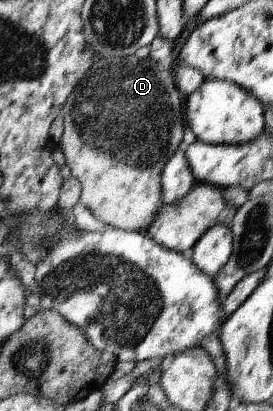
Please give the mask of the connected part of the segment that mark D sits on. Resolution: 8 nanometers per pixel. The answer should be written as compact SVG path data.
M95 55L92 68L85 74L80 84L76 86L71 96L69 96L68 101L65 102L64 109L61 110L65 123L59 148L62 149L65 155L65 163L69 167L72 177L77 178L81 184L82 192L80 195L80 203L91 211L91 214L93 214L97 221L101 221L112 228L145 232L149 226L151 226L151 222L157 218L157 212L159 212L164 205L164 192L161 191L161 178L163 177L165 164L177 154L179 144L181 144L181 138L183 138L183 130L185 130L181 94L179 94L179 90L175 88L173 84L175 84L175 82L173 82L171 69L162 66L162 64L155 62L155 60L151 60L151 58L138 59L135 55L100 58Z

